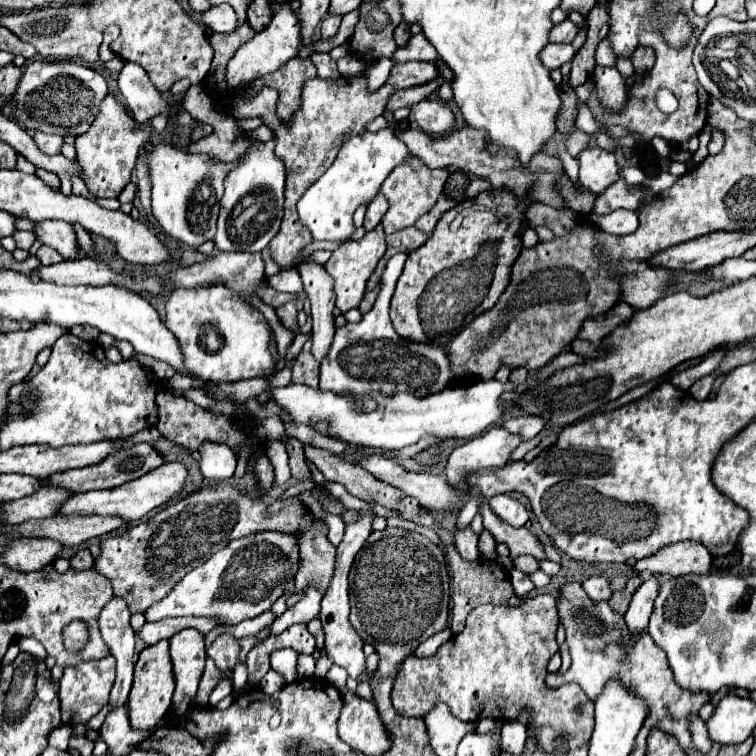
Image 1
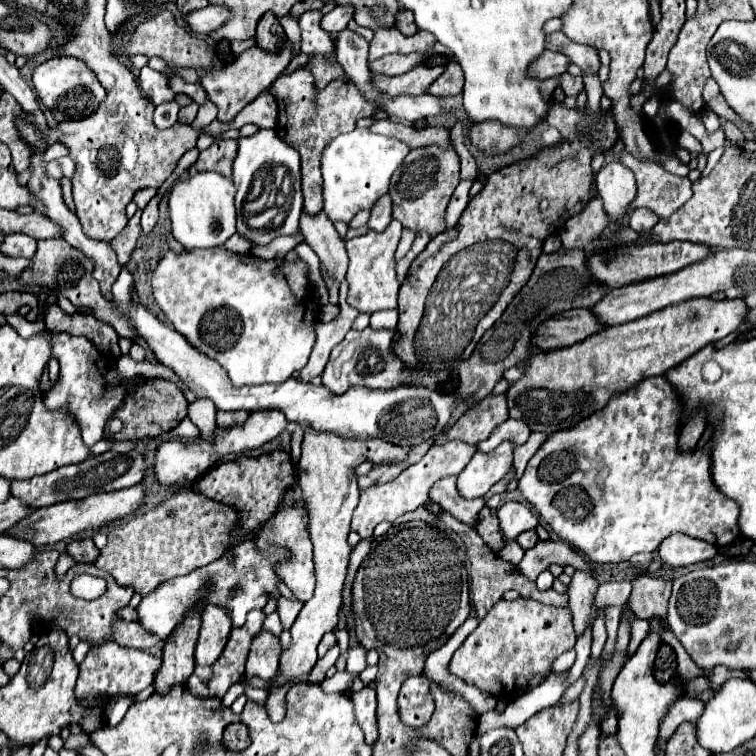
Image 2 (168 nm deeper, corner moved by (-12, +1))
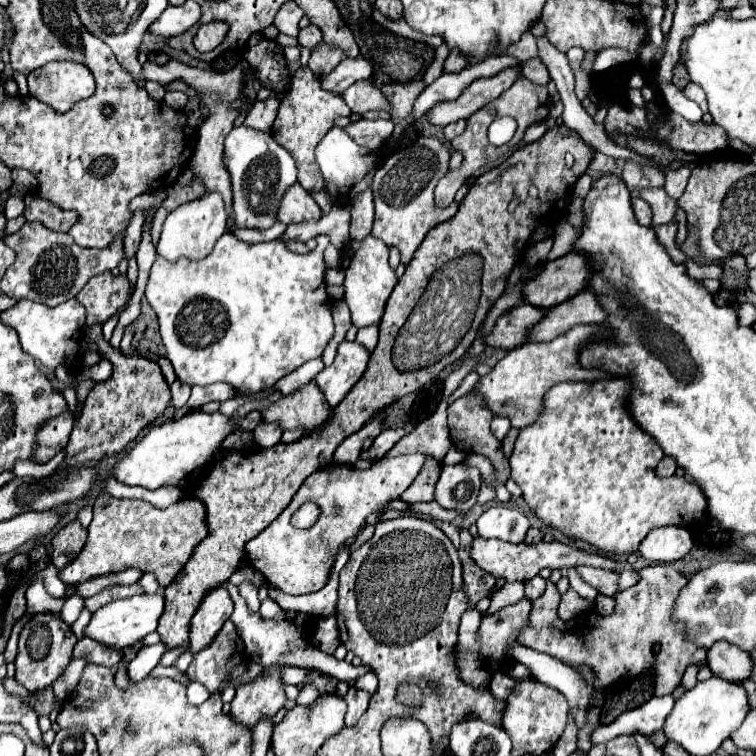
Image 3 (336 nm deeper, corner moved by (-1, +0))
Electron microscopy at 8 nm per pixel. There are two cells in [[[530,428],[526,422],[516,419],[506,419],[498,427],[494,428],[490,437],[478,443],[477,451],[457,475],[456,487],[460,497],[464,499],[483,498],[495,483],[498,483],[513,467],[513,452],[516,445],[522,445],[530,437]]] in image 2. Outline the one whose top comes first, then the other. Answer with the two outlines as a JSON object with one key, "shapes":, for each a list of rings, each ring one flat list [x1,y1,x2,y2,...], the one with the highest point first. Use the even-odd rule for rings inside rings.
{"shapes":[[[506,419,498,427,494,428,490,437,481,443,478,443,477,450,485,453,489,453,493,449,496,449,496,446,505,441,509,441,514,446,522,445,528,441,530,437,530,428,526,425,526,422,516,419]],[[509,441,496,446,489,453,476,451,457,475,456,487,464,499,483,498,513,467,514,444]]]}

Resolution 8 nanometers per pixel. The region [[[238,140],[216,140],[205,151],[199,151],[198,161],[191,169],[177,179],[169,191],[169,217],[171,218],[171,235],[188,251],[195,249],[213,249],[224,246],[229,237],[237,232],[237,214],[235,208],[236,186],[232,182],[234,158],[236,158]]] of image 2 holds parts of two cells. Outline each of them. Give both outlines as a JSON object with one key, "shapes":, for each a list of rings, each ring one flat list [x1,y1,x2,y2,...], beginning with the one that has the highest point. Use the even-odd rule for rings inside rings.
{"shapes":[[[216,140,205,151,199,151,198,161,188,171,189,174,193,175,195,172,209,172,209,170,212,170,224,177,231,178,237,147,238,140]],[[209,170,209,172,195,172,195,174,191,175,189,172,186,172,185,174,182,174,182,176,177,179,173,187,169,191,169,201,168,201,168,207,169,207,169,217,171,218,171,235,173,235,174,239,184,247,184,249,188,251,193,251,195,249,213,249,214,247,221,247,224,246,224,243,226,243,227,239,229,237,233,237,235,233,237,232,237,214,236,214,236,208,235,208,235,193,236,193,236,186,234,185,234,182,232,182,232,179,229,177,224,177,223,175,220,175,218,173,215,173,212,170]]]}

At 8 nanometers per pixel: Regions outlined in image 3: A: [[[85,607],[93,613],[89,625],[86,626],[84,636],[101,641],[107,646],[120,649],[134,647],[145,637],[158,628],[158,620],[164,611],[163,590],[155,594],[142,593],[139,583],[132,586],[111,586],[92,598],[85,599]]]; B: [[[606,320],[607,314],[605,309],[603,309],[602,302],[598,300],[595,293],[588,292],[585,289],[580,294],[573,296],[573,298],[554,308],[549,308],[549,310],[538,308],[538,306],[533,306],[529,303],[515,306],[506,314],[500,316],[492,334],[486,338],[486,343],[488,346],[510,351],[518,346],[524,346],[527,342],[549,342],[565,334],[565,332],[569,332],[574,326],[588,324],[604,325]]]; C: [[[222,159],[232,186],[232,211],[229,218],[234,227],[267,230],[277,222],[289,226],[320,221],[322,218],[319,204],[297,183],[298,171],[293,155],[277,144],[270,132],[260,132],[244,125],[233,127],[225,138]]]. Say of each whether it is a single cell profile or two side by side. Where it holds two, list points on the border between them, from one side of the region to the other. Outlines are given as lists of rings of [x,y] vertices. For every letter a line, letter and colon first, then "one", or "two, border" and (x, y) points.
A: two, border (141, 593), (109, 601), (93, 613)
B: two, border (546, 310), (543, 317), (529, 331), (529, 341)
C: two, border (296, 183), (284, 193), (280, 200), (277, 210), (278, 221)

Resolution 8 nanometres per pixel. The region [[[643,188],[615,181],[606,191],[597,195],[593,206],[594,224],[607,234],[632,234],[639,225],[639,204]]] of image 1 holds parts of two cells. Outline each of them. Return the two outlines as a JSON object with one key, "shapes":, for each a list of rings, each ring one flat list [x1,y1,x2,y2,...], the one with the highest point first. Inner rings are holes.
{"shapes":[[[615,181,606,191,597,195,593,214,609,214,618,209,637,211,643,197,643,188,628,185,626,181]],[[618,209,609,214,597,215,593,218,594,224,607,234,627,235,632,234,639,225,639,212]]]}

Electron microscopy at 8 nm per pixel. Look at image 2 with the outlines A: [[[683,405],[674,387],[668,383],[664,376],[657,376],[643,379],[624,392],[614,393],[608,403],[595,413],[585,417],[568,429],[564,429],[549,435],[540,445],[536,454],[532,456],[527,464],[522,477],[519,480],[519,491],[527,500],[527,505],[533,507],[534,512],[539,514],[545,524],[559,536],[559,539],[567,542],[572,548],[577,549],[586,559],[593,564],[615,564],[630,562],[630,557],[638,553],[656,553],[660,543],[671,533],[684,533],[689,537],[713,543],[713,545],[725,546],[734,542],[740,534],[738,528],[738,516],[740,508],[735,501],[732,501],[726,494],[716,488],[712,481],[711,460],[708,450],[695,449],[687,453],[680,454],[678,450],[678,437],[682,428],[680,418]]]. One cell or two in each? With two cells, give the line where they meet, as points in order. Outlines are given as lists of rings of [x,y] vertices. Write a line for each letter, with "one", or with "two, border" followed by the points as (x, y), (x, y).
A: one

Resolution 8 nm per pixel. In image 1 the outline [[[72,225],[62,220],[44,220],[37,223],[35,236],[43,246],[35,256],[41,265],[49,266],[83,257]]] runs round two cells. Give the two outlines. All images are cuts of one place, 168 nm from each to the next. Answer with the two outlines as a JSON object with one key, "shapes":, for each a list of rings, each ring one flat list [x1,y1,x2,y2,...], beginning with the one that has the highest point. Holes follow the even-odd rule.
{"shapes":[[[44,220,37,223,35,236,42,245,58,251,63,261,78,260,83,257,83,253,72,225,62,220]],[[45,245,39,248,35,256,38,257,38,260,40,260,40,263,43,266,49,266,51,264,63,262,63,258,58,251]]]}

